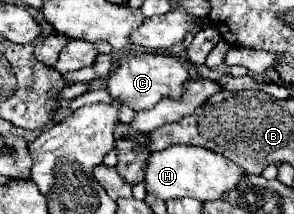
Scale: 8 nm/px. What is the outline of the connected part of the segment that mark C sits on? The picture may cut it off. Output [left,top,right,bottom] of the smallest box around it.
[109,52,189,112]

